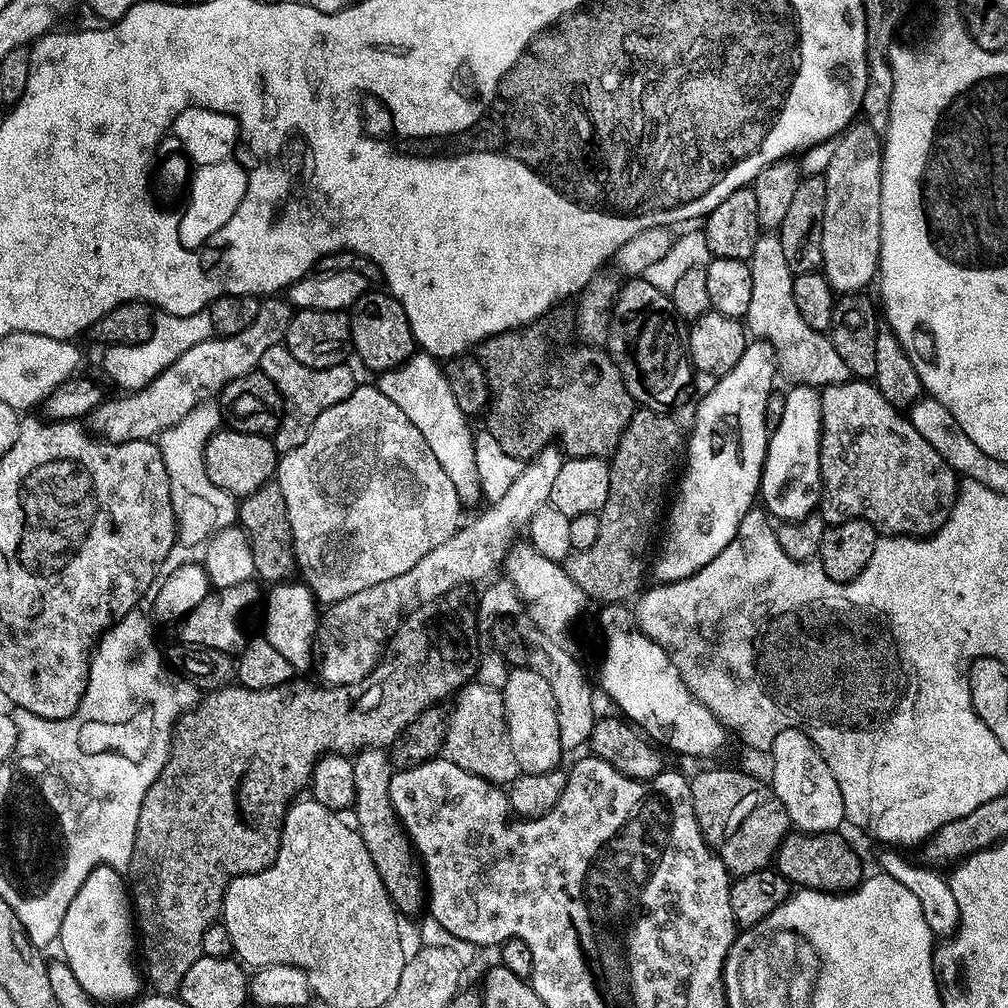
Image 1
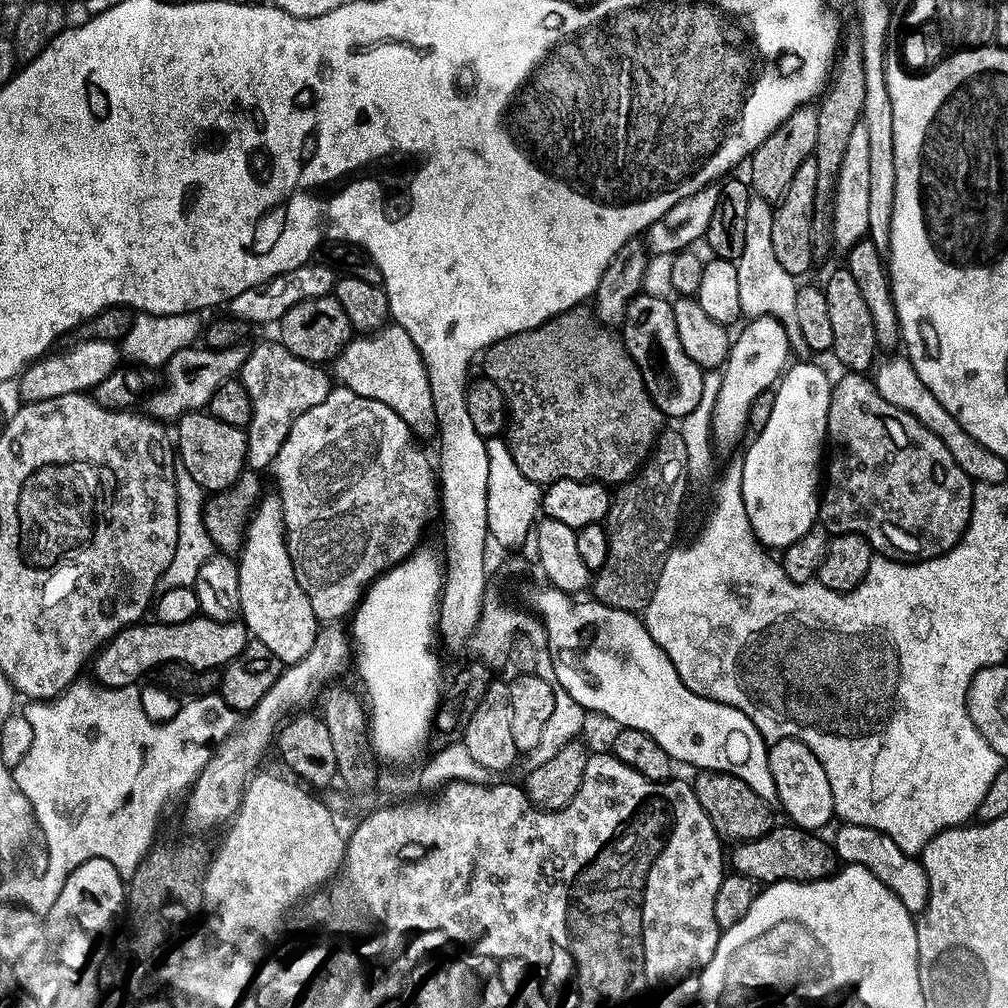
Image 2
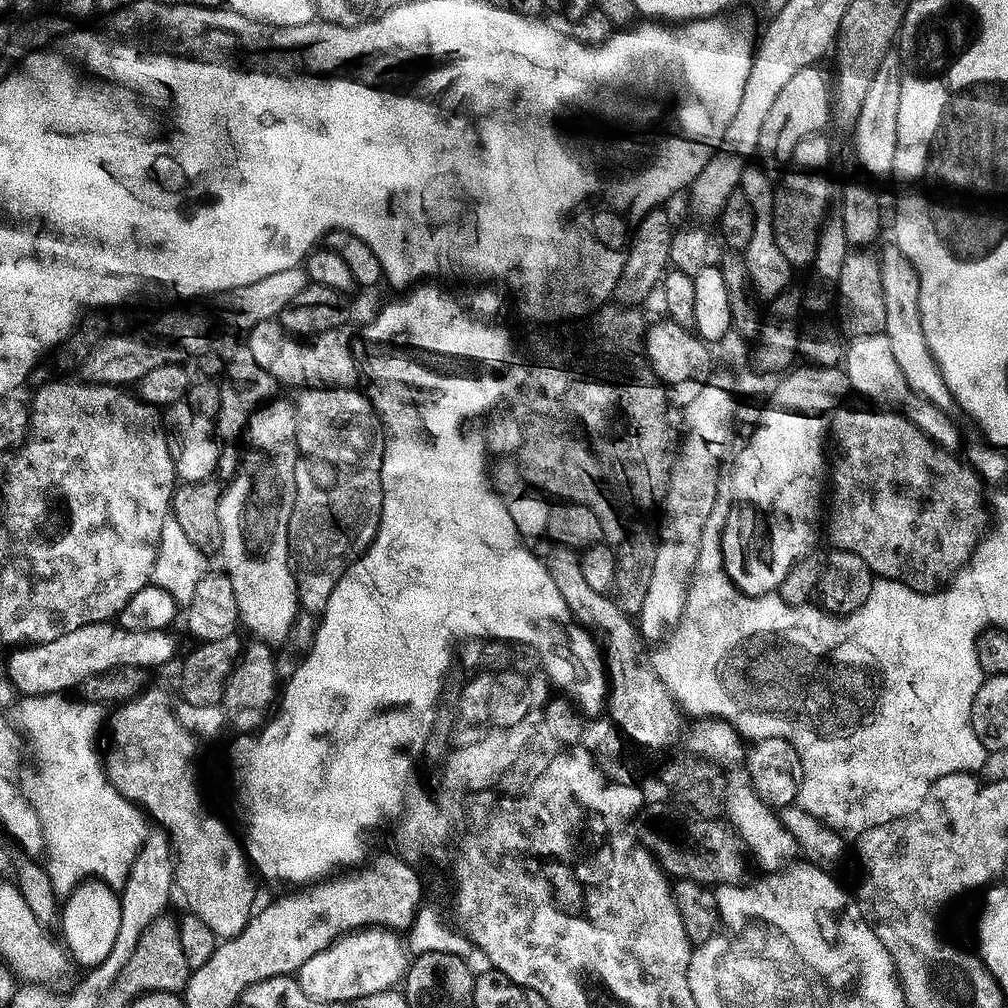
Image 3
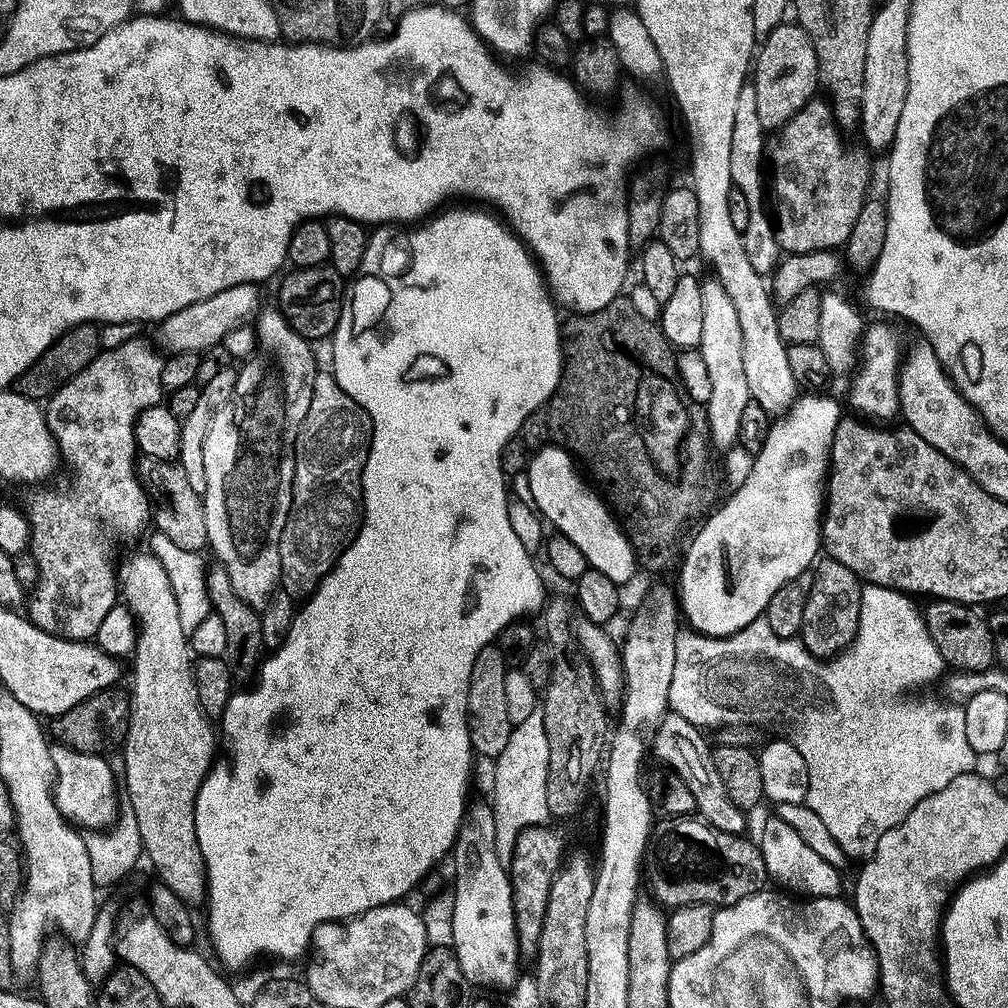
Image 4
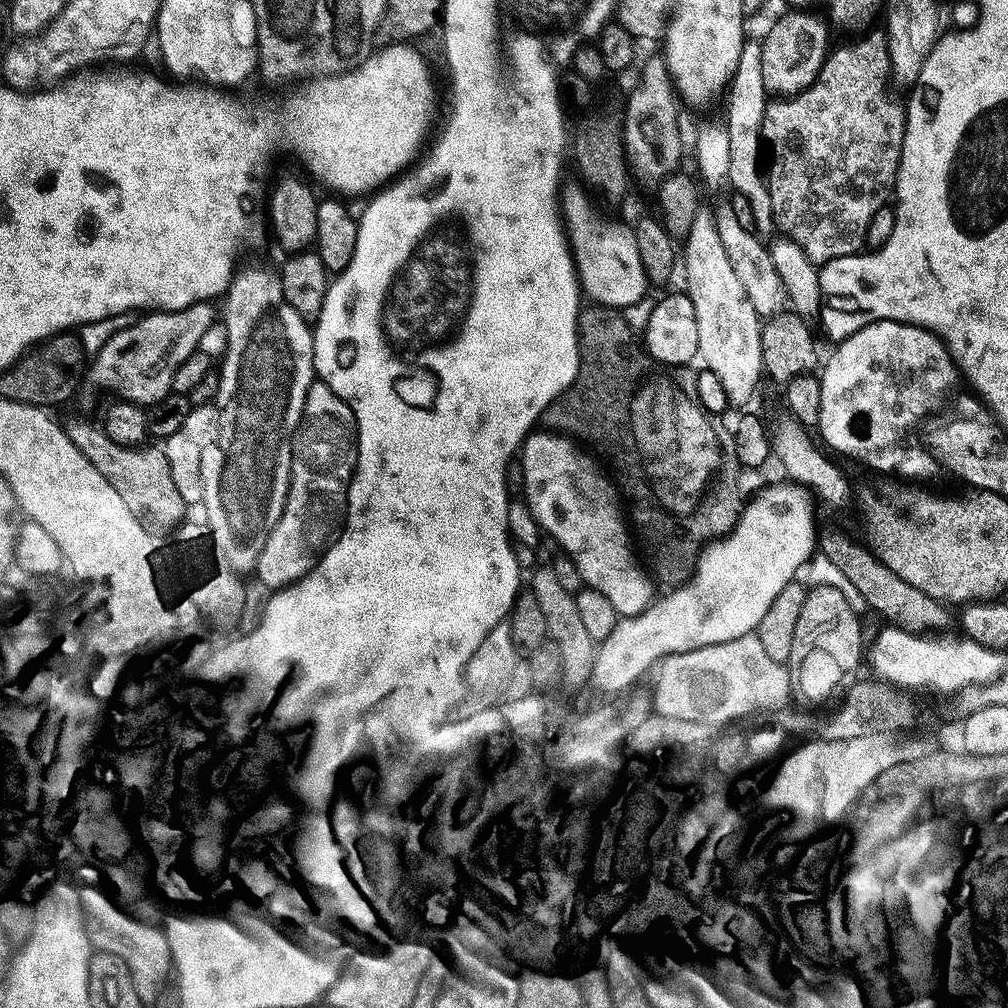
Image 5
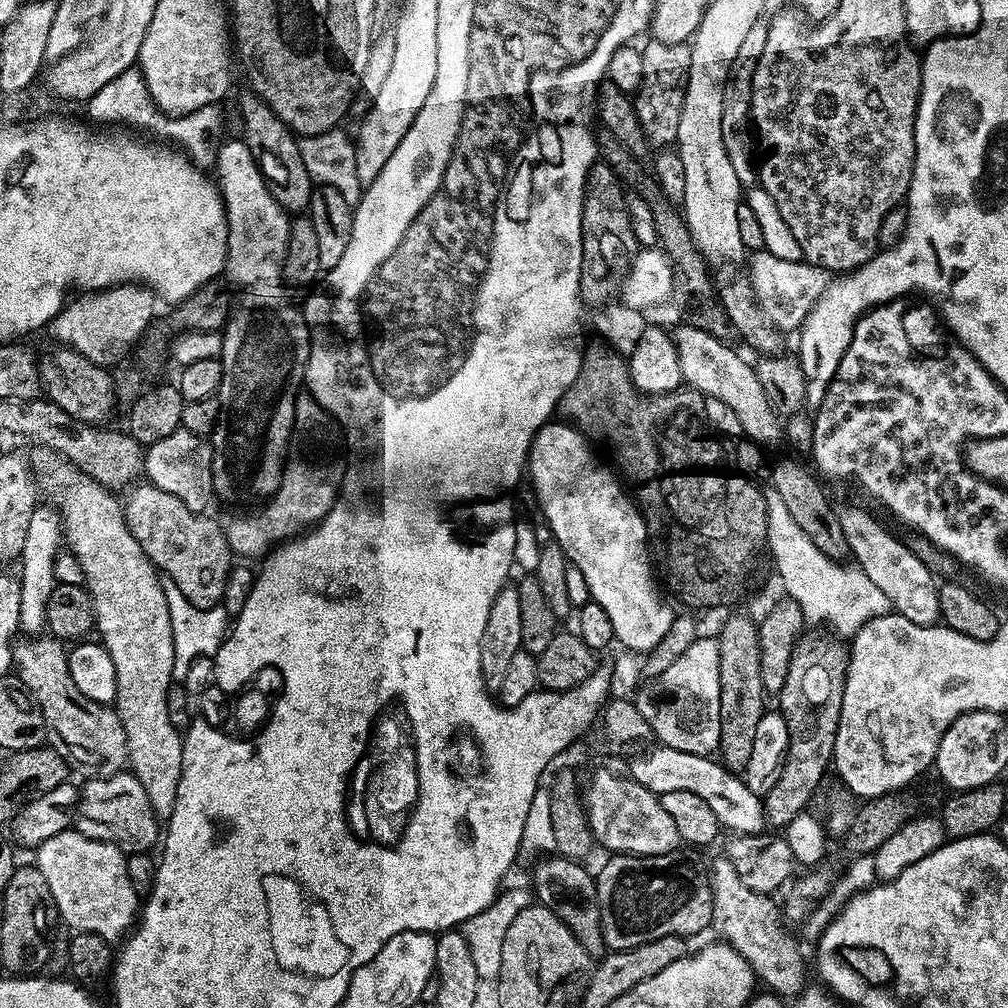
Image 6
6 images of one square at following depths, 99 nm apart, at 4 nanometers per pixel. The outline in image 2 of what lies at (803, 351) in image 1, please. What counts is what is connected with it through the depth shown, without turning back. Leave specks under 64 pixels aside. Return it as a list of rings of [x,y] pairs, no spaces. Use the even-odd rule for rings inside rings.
[[[753,195],[750,212],[747,215],[746,248],[736,264],[738,282],[742,289],[742,310],[744,316],[755,318],[769,316],[778,319],[789,332],[789,342],[793,349],[805,347],[802,330],[798,326],[795,314],[799,292],[797,277],[786,274],[782,262],[778,262],[778,254],[774,254],[774,218],[773,205],[760,196]]]

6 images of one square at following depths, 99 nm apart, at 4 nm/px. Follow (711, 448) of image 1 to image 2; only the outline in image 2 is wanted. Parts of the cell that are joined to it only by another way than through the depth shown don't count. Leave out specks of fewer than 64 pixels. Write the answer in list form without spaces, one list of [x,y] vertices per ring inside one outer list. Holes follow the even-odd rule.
[[[760,316],[751,319],[748,324],[733,341],[732,352],[723,369],[724,384],[712,416],[713,441],[719,449],[734,447],[744,432],[747,433],[749,414],[754,402],[780,382],[791,361],[789,332],[780,320]]]

